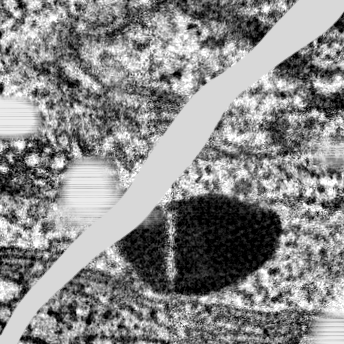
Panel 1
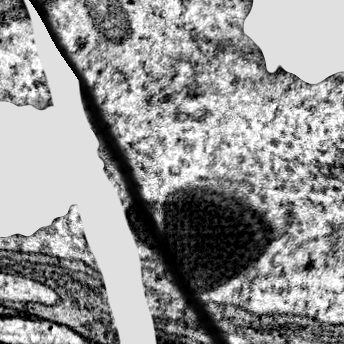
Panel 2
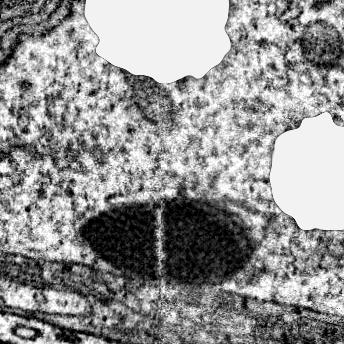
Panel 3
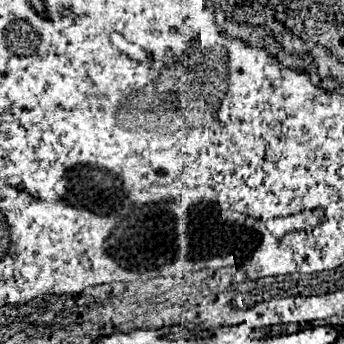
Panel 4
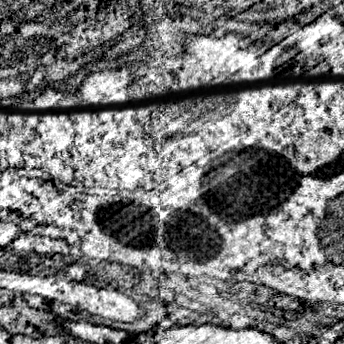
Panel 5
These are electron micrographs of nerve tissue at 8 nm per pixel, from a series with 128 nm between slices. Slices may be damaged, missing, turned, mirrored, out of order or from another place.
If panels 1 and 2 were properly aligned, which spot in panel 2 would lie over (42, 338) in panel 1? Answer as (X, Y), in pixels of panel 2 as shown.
(44, 325)

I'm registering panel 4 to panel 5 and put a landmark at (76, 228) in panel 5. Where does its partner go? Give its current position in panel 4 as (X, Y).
(267, 251)

